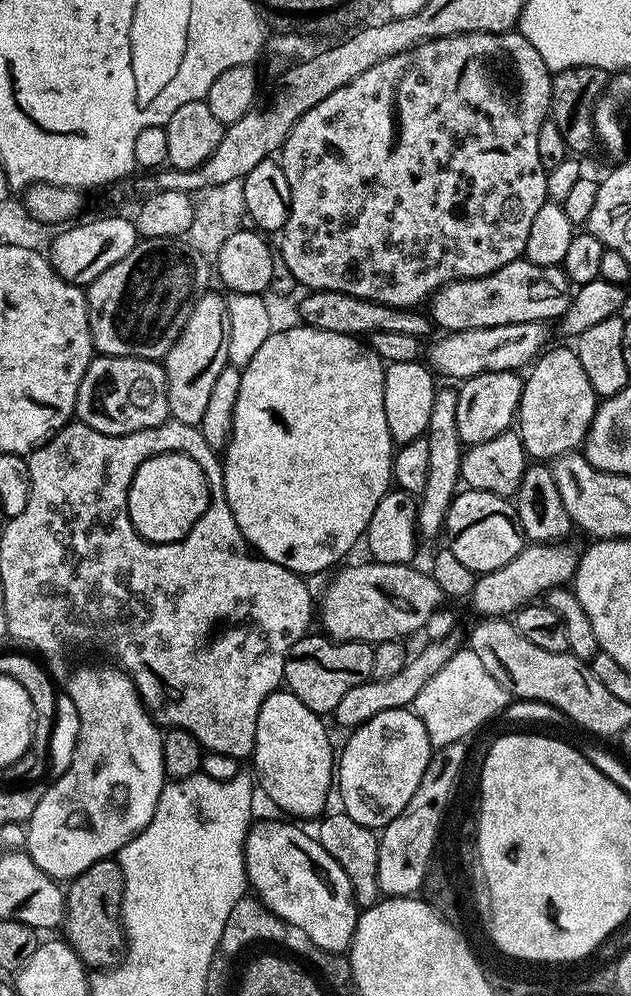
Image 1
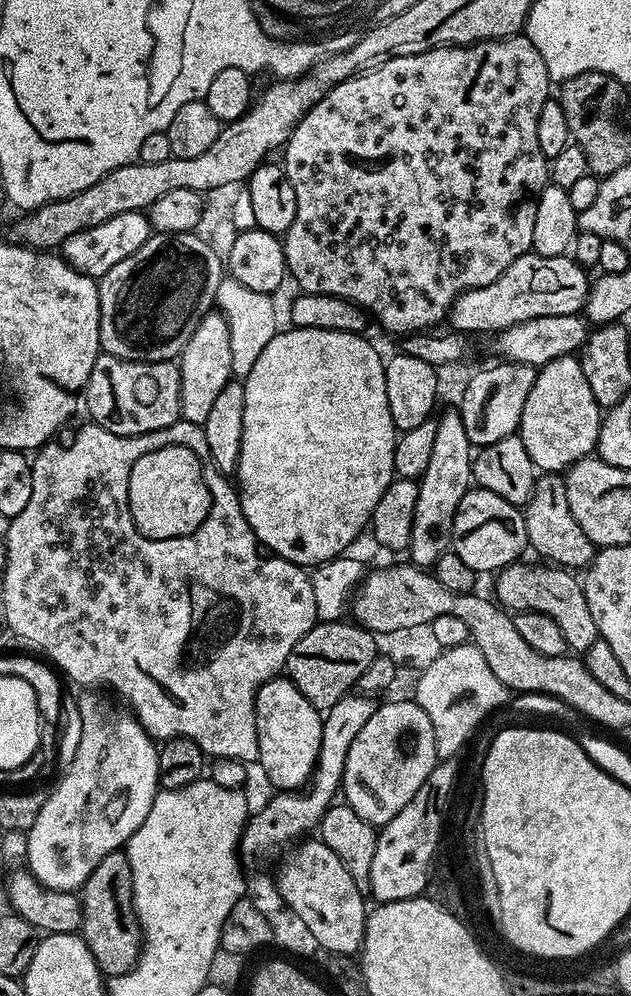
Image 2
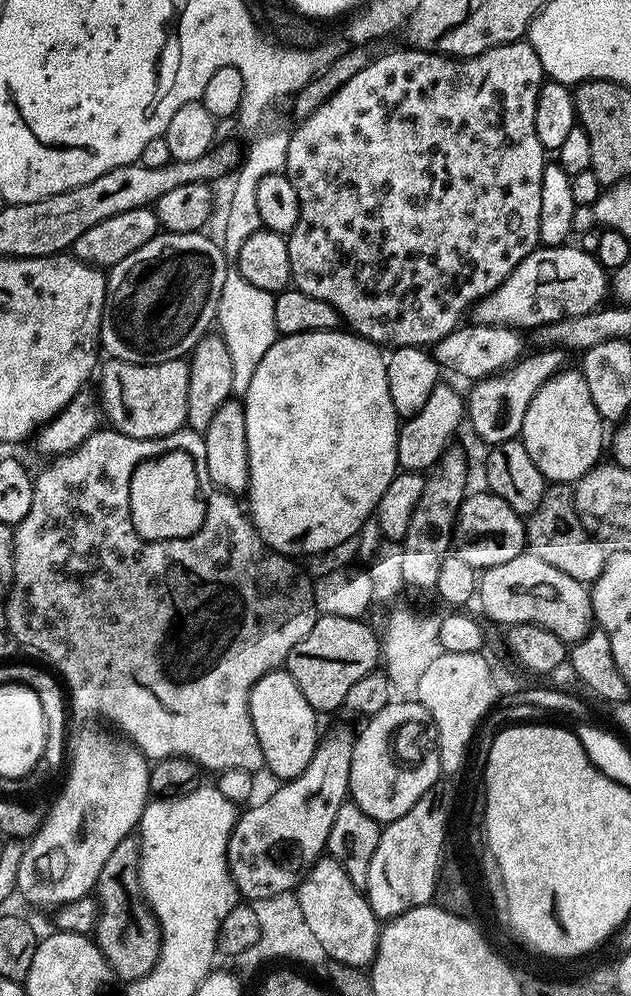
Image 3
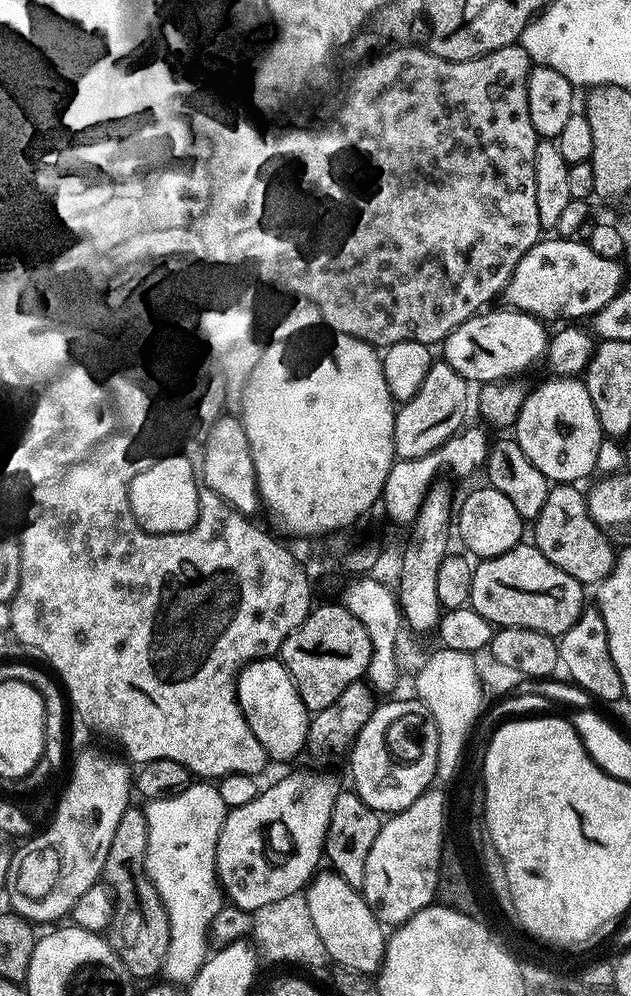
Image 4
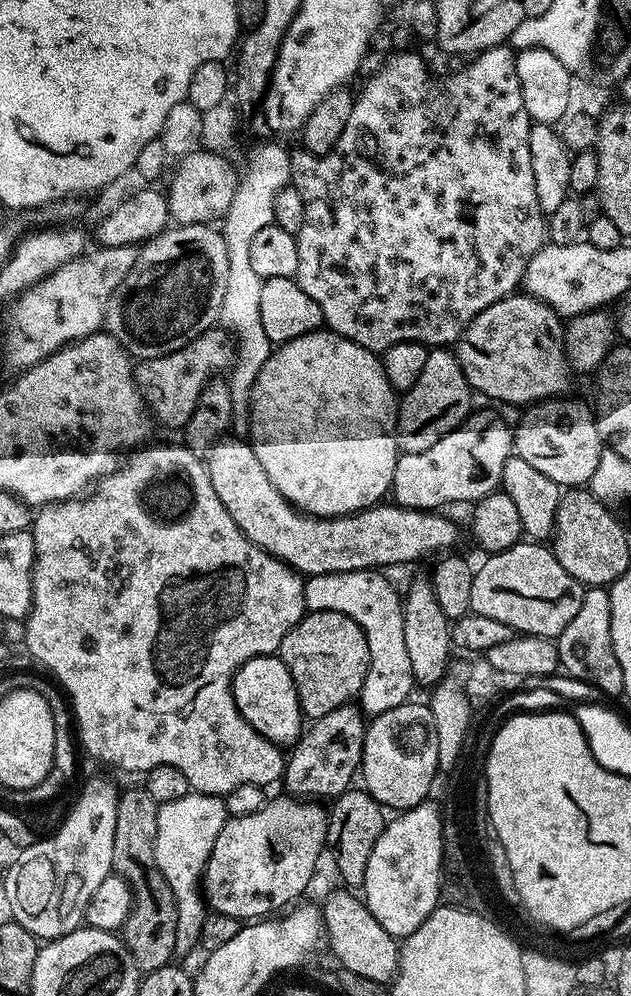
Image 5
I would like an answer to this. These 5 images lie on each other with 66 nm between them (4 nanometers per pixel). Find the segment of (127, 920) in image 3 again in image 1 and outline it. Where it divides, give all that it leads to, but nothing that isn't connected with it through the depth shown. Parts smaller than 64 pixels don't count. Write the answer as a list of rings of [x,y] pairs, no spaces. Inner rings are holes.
[[[112,858],[94,862],[67,885],[62,936],[89,970],[107,970],[119,964],[126,951],[124,926],[120,923],[123,893],[122,870]]]

